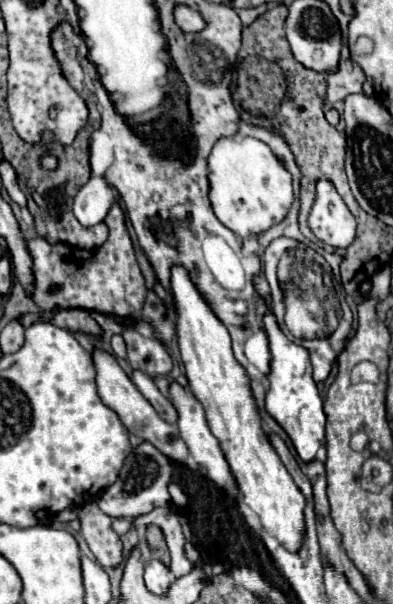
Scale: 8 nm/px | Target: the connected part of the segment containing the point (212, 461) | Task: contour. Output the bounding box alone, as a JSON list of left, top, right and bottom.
[168,382,232,490]

